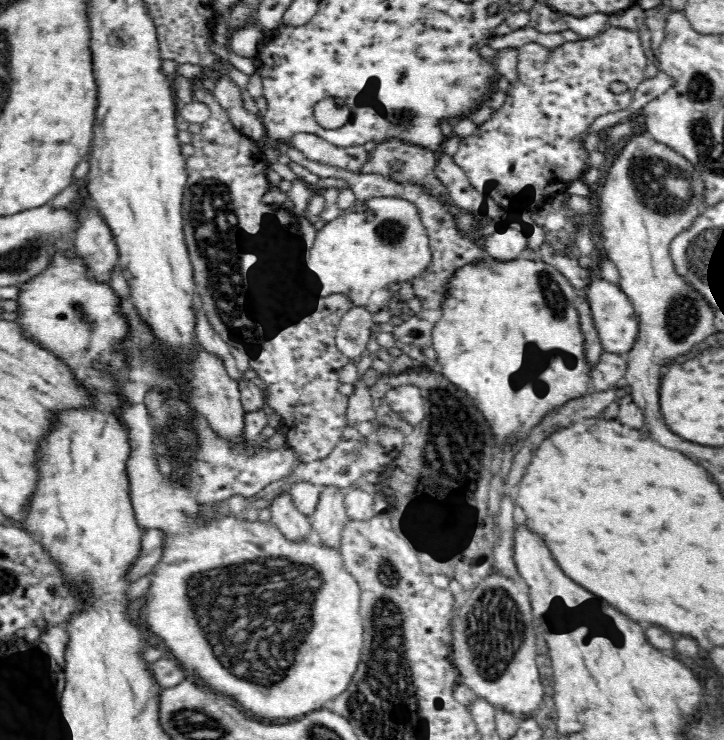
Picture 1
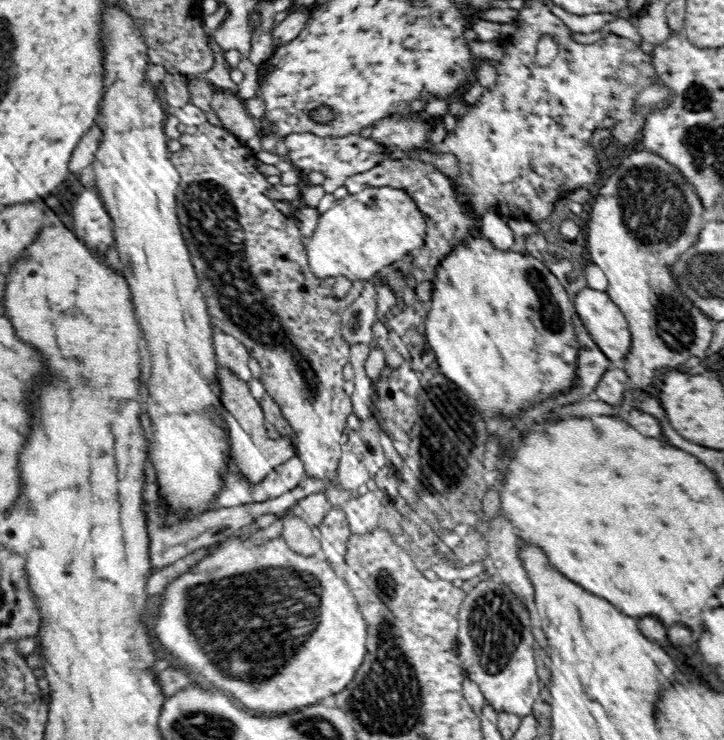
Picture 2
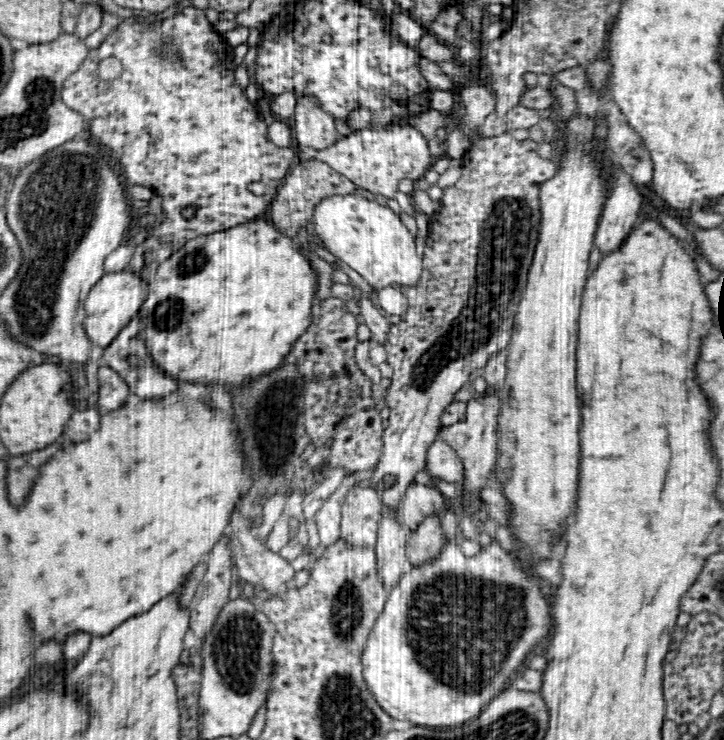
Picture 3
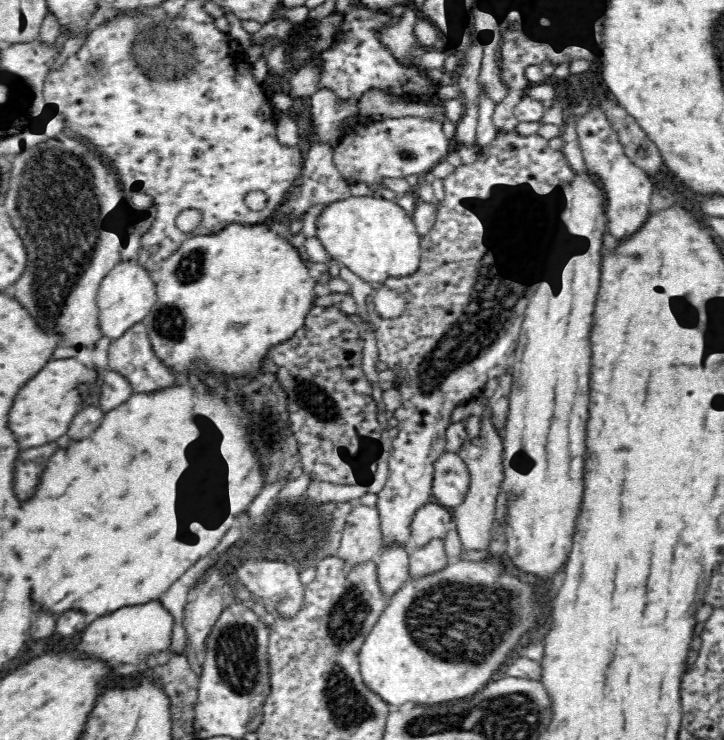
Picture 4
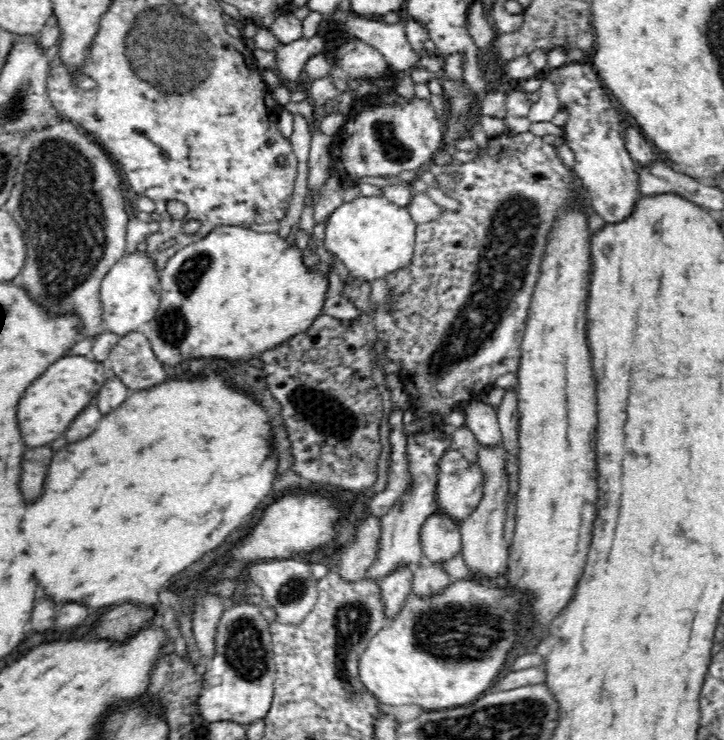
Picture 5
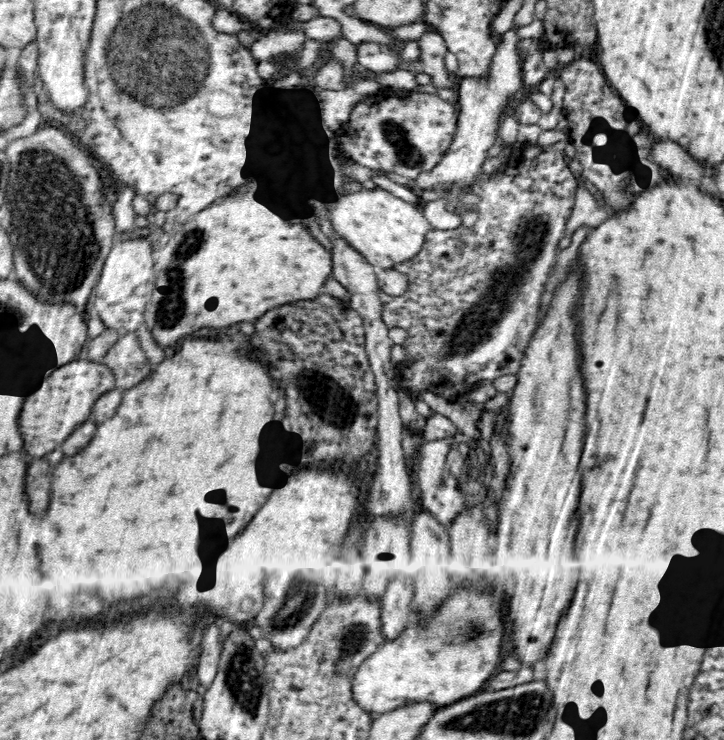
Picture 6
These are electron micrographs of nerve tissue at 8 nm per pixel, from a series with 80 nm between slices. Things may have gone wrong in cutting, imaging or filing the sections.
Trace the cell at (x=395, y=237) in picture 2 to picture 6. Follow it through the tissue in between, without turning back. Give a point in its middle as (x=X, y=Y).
(x=386, y=229)

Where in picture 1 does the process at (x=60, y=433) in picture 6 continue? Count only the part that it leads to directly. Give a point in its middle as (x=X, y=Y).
(x=699, y=401)

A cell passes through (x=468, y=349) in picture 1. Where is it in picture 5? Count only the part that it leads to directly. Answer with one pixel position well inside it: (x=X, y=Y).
(x=242, y=291)

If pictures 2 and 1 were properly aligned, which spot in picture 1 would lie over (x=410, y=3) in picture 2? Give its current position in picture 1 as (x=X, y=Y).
(x=414, y=14)

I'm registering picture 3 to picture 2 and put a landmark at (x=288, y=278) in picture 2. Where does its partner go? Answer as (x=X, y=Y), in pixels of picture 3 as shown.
(x=439, y=294)

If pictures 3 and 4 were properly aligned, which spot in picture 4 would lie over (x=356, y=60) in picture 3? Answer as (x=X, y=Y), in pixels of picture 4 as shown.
(x=374, y=60)

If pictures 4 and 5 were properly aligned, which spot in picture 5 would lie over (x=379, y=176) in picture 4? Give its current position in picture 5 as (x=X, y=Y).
(x=372, y=176)

